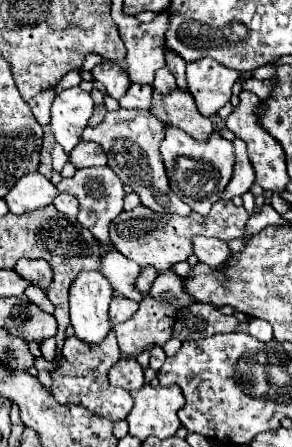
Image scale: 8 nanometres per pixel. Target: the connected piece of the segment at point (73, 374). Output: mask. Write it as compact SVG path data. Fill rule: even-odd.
M114 332L106 336L102 344L80 344L76 336L66 338L64 350L62 350L62 362L60 368L52 372L52 394L60 404L78 404L94 412L96 416L102 416L106 420L118 422L128 416L132 410L132 396L128 390L112 388L108 384L108 370L120 360L120 350Z

